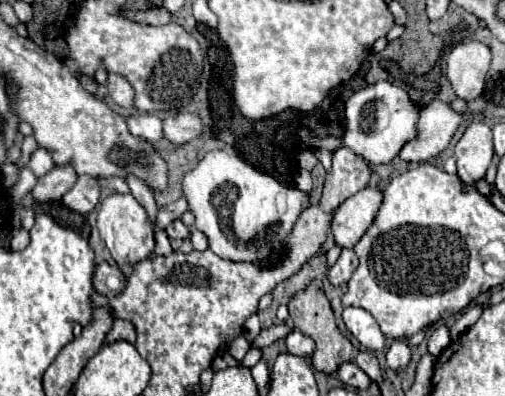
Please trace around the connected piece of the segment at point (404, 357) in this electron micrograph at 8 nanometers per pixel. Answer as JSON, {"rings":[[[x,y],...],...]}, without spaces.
{"rings":[[[395,341],[389,351],[387,351],[387,367],[391,369],[403,369],[411,359],[411,351],[409,345],[405,341]]]}

